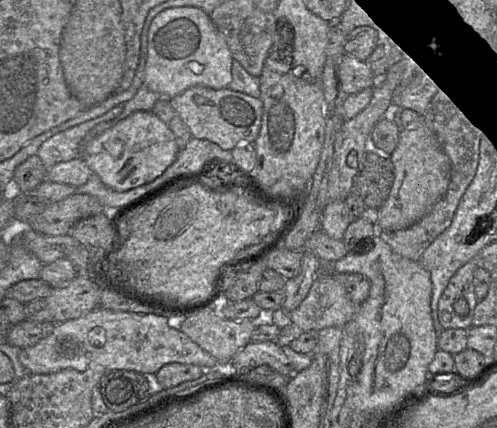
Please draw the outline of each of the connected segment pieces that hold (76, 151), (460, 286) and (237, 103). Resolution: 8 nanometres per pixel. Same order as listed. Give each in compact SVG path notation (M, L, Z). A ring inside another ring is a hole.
M123 104L117 105L97 118L68 128L46 140L37 152L45 168L50 169L57 163L83 157L85 135L96 125L116 118L122 109Z
M478 257L467 262L450 279L438 302L438 319L446 329L472 327L474 310L479 302L474 291L474 271Z
M193 86L169 99L169 103L187 125L192 138L208 140L223 150L232 151L241 144L254 144L261 128L263 103L229 88Z

